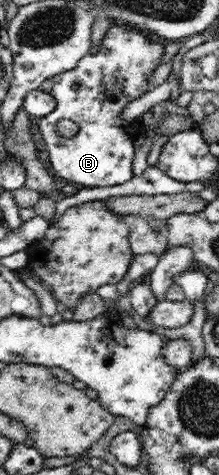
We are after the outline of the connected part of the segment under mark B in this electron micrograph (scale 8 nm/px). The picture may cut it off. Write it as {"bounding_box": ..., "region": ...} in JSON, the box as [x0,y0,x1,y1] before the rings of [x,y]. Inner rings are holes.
{"bounding_box":[37,24,165,188],"region":[[[113,24],[103,39],[99,52],[93,56],[83,57],[72,71],[62,72],[52,78],[53,87],[50,93],[57,101],[57,108],[53,113],[39,119],[37,123],[49,152],[51,168],[55,170],[58,178],[75,182],[86,188],[115,186],[131,180],[134,176],[131,167],[135,152],[133,139],[135,131],[144,131],[144,127],[139,118],[123,119],[121,110],[149,90],[148,80],[161,64],[165,47],[165,42],[150,38],[133,29],[132,26]],[[61,119],[69,119],[77,124],[79,130],[75,136],[65,138],[58,135],[55,124]]]}

